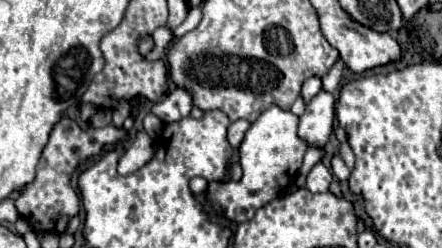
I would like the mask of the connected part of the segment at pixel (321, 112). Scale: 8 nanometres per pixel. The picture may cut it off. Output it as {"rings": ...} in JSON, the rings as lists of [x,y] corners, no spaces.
{"rings":[[[319,91],[299,117],[299,137],[309,147],[323,147],[329,141],[335,121],[335,97],[327,91]]]}

